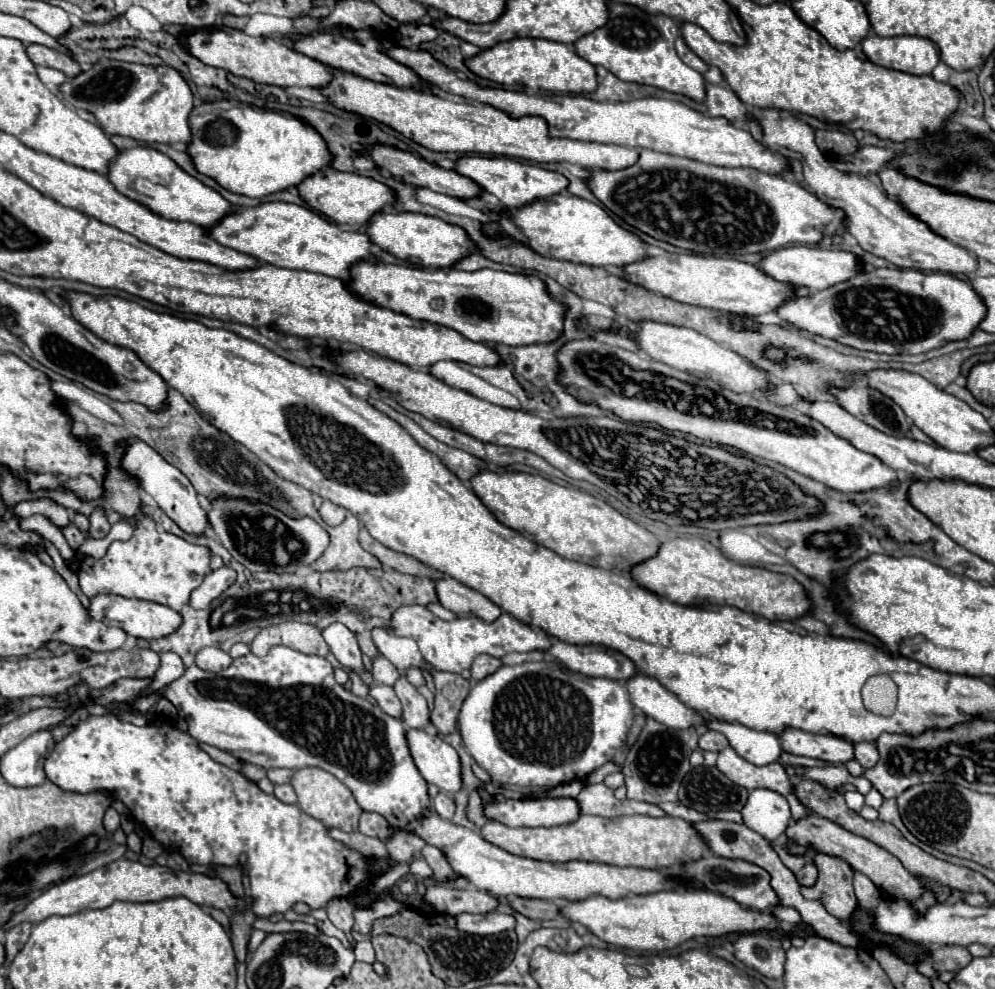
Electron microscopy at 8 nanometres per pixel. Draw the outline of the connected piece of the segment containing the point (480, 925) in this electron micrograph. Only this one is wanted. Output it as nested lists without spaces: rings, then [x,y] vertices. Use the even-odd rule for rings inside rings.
[[[461,913],[457,917],[457,927],[465,933],[471,935],[495,935],[501,931],[515,929],[515,917],[513,915],[503,915],[503,913],[485,913],[485,915],[471,915],[471,913]]]

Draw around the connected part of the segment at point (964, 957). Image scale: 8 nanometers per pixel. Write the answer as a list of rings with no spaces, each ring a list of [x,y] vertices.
[[[941,947],[931,951],[931,959],[937,971],[957,973],[971,963],[973,955],[967,951],[967,947]]]

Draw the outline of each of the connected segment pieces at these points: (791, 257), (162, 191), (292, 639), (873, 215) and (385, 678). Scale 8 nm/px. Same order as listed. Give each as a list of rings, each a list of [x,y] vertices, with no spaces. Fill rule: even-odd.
[[[791,245],[791,247],[775,249],[769,255],[765,255],[759,269],[781,283],[819,291],[835,283],[841,283],[843,279],[851,279],[851,275],[857,275],[861,271],[861,263],[853,253],[847,253],[841,249],[817,249],[817,247],[805,247],[805,245]]]
[[[133,147],[119,151],[109,161],[107,179],[115,189],[129,199],[145,205],[149,211],[171,221],[189,221],[195,225],[213,225],[231,211],[231,203],[225,201],[217,191],[205,187],[195,177],[187,175],[175,165],[173,159],[151,147]]]
[[[287,621],[277,623],[261,629],[261,633],[251,643],[251,653],[265,655],[273,645],[285,645],[295,651],[307,653],[307,655],[319,655],[325,657],[329,653],[329,647],[323,639],[323,633],[315,625]]]
[[[763,109],[761,115],[757,115],[757,119],[761,121],[763,131],[765,131],[763,143],[771,151],[775,151],[783,157],[801,161],[803,177],[809,183],[811,191],[829,207],[841,209],[845,213],[845,217],[843,217],[845,231],[849,235],[853,235],[865,251],[869,251],[877,257],[883,257],[901,269],[945,271],[945,273],[955,273],[955,275],[957,273],[959,275],[977,273],[979,263],[967,249],[951,243],[949,239],[935,235],[923,221],[909,215],[909,211],[905,211],[899,205],[899,201],[885,195],[883,187],[879,185],[879,181],[873,175],[863,177],[863,175],[845,173],[845,171],[835,169],[823,157],[823,153],[817,149],[815,139],[813,139],[815,133],[807,123],[803,123],[801,119],[795,119],[795,117],[787,117],[783,121],[779,121],[777,109]]]
[[[379,655],[379,657],[373,659],[371,673],[373,673],[375,681],[383,683],[383,685],[393,685],[399,679],[399,671],[383,655]]]

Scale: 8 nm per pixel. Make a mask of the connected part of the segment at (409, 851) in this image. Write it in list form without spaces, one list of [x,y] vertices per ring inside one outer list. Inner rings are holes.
[[[397,831],[391,835],[391,841],[387,843],[387,849],[389,849],[389,857],[395,859],[397,863],[405,863],[411,859],[413,853],[421,851],[427,843],[415,835],[415,833],[409,833],[409,831]]]

